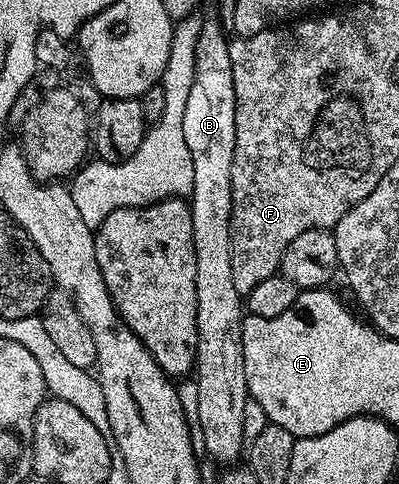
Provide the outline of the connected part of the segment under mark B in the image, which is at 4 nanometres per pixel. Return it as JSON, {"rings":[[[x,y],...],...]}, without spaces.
{"rings":[[[213,22],[204,27],[199,36],[199,44],[195,44],[195,80],[191,84],[191,96],[187,96],[187,104],[183,111],[183,141],[187,144],[187,152],[191,152],[191,169],[195,180],[193,181],[193,191],[188,196],[189,211],[191,212],[191,228],[193,229],[193,243],[195,244],[195,296],[197,297],[197,361],[195,363],[195,375],[197,374],[197,422],[195,418],[195,426],[201,429],[201,438],[199,434],[199,442],[205,445],[205,450],[214,458],[217,462],[225,462],[221,464],[233,464],[238,461],[237,458],[242,457],[243,451],[246,449],[247,443],[243,436],[243,408],[250,402],[249,389],[247,388],[247,372],[245,371],[245,361],[243,360],[243,332],[241,331],[241,319],[243,317],[243,295],[239,292],[235,292],[235,283],[231,277],[231,212],[233,211],[233,201],[231,200],[231,164],[233,163],[233,157],[235,156],[235,82],[233,80],[233,73],[231,72],[231,58],[229,56],[229,44],[230,39],[225,38],[225,34],[221,31],[221,26],[217,22]]]}

